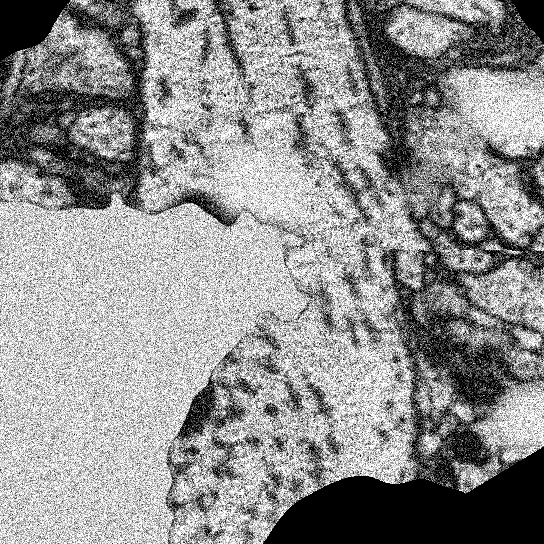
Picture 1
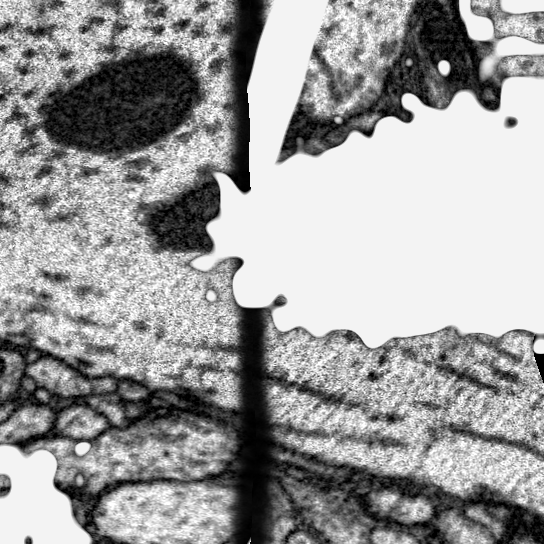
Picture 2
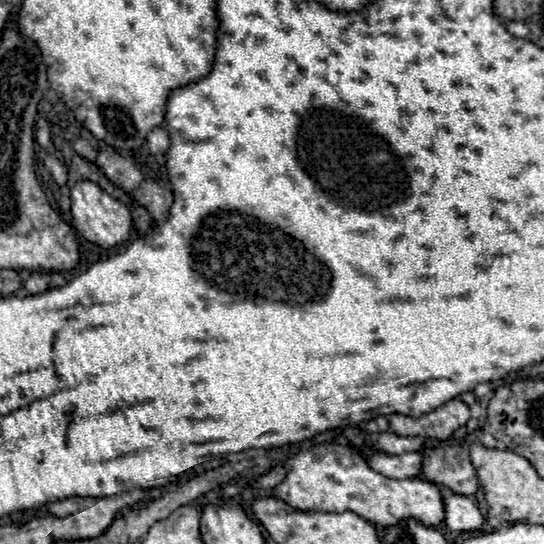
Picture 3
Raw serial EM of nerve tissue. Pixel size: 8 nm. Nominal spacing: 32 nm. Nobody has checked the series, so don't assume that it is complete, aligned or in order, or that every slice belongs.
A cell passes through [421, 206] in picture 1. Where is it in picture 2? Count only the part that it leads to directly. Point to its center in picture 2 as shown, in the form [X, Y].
[130, 391]

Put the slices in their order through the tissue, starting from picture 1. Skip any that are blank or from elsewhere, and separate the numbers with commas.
1, 2, 3

